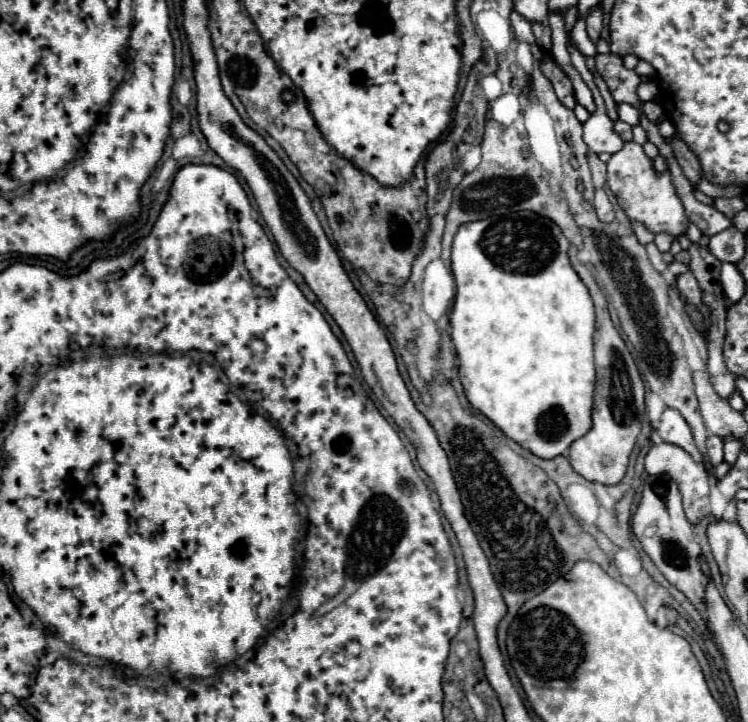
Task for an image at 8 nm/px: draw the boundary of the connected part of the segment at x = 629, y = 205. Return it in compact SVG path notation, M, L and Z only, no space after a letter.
M616 152L608 160L608 186L618 196L618 204L626 210L630 220L640 220L654 234L668 232L672 236L684 234L688 218L684 206L674 192L670 174L658 174L652 160L644 152Z

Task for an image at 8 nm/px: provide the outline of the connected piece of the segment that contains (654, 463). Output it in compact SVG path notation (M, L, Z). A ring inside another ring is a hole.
M658 444L658 446L652 446L650 452L645 457L644 467L649 475L660 476L662 474L668 474L672 480L676 480L680 492L682 492L682 500L684 500L684 512L686 512L686 518L690 524L700 524L700 520L704 520L710 510L708 510L708 504L710 504L710 486L708 486L708 470L704 464L698 464L692 460L690 454L686 454L682 448L678 446L672 446L672 444Z

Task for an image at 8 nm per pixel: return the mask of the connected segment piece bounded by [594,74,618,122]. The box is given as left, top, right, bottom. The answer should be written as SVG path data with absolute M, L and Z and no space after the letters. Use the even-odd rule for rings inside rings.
M594 74L594 82L596 82L596 86L598 86L598 90L600 90L602 98L604 98L604 104L606 104L606 110L608 110L610 120L612 120L612 122L616 122L616 120L618 120L618 114L616 114L616 102L614 102L614 98L610 96L610 92L608 92L608 88L606 88L604 80L600 78L600 74Z

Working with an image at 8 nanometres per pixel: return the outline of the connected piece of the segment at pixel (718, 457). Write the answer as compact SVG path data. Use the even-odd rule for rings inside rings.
M710 436L708 438L708 456L710 456L712 466L718 466L722 462L724 452L722 452L722 438L720 436Z

